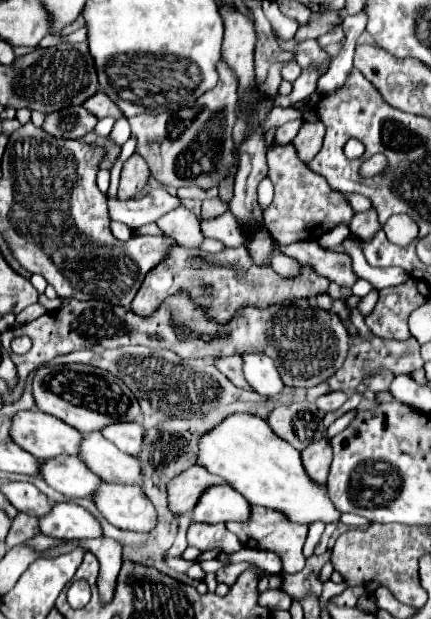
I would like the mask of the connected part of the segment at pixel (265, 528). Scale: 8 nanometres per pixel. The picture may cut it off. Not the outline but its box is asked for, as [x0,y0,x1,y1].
[227,507,307,573]

